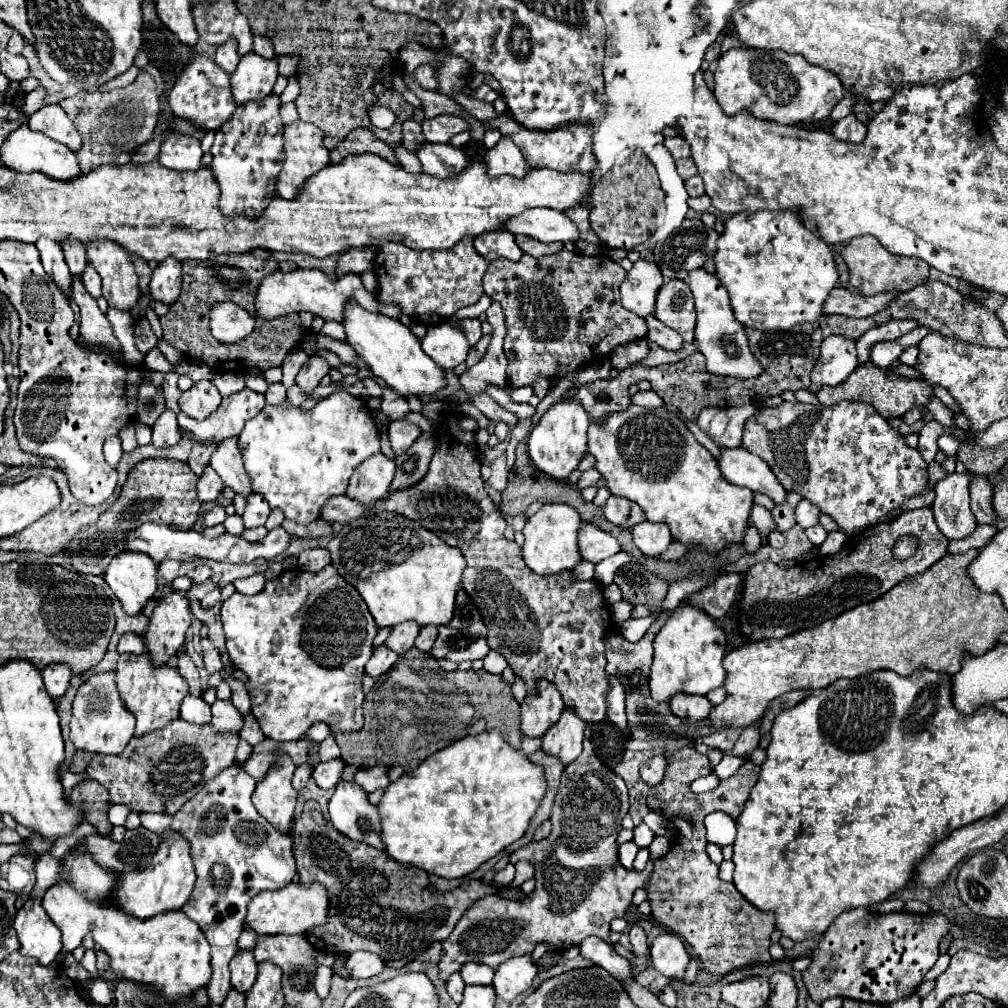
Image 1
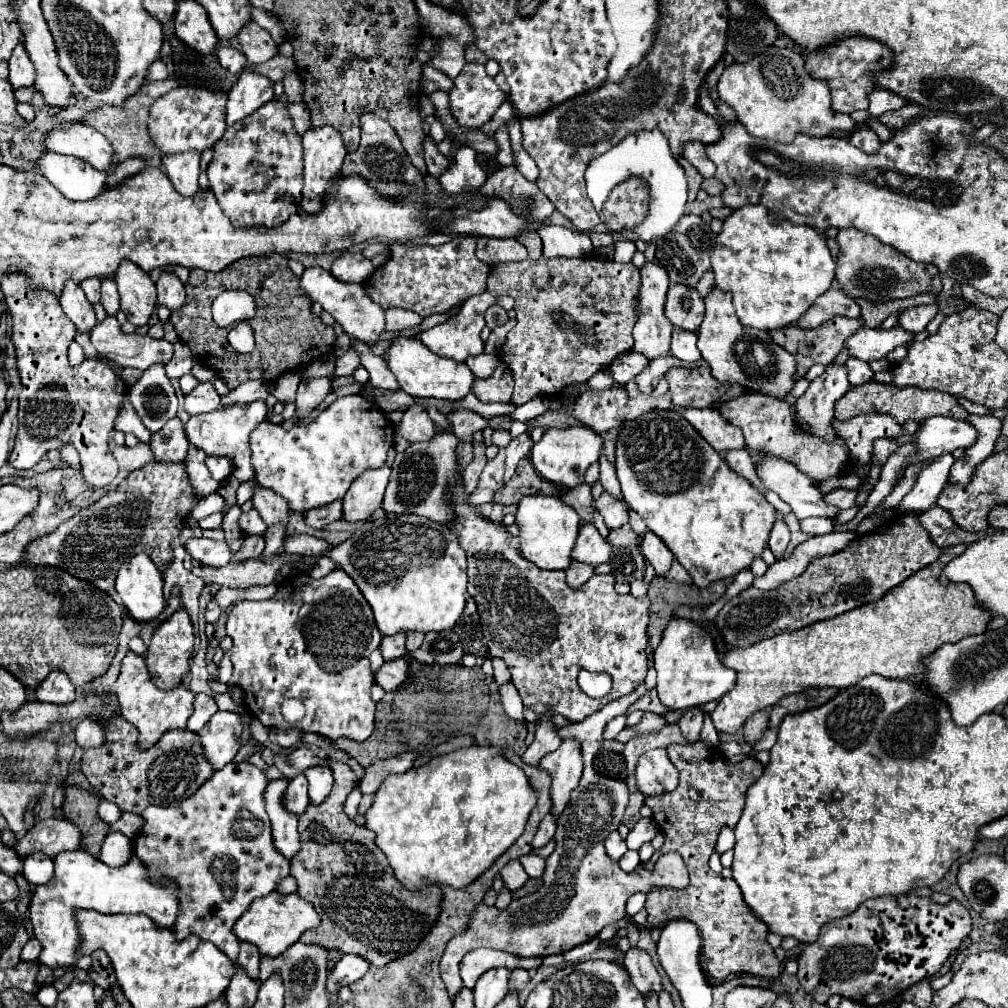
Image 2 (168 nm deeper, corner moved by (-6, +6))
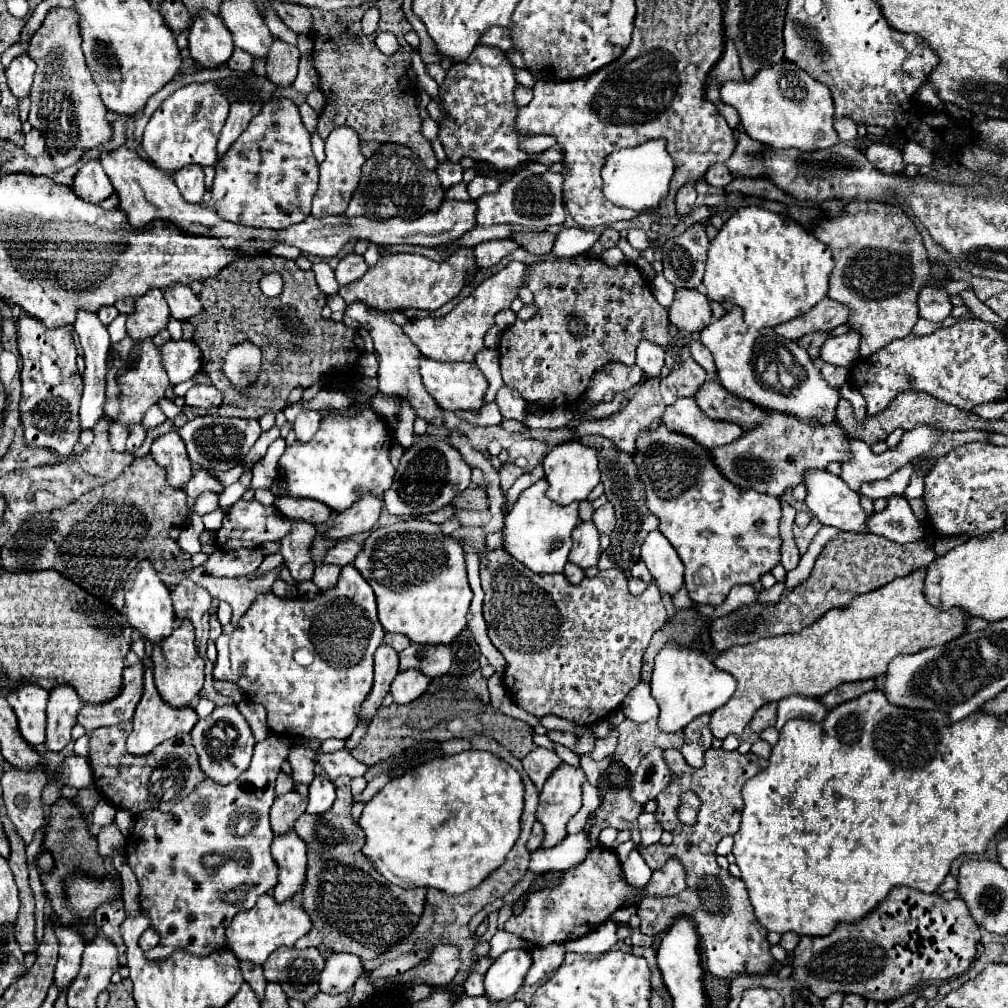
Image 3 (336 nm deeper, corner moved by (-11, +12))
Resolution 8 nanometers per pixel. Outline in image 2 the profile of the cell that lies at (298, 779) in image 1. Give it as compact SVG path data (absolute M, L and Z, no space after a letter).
M298 775L296 779L292 779L288 783L288 789L284 793L284 807L286 811L294 813L294 815L302 815L306 811L306 807L310 805L308 799L308 789L306 789L306 777Z

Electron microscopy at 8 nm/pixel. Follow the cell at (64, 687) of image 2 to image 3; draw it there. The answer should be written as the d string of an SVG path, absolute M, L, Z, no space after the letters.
M67 683L49 691L47 703L47 729L45 747L49 751L61 751L71 741L71 729L75 725L75 715L81 707L81 699L75 689Z

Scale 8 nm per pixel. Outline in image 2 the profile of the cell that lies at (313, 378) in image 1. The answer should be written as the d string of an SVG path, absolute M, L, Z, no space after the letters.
M320 377L320 379L308 379L306 383L300 383L298 387L298 397L296 397L296 413L298 419L304 421L312 409L316 409L324 397L332 391L328 377Z

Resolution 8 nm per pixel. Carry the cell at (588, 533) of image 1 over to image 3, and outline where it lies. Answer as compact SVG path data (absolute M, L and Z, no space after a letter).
M593 521L581 523L573 531L573 547L569 553L569 561L587 569L591 565L597 565L601 557L601 543L599 543L599 531Z

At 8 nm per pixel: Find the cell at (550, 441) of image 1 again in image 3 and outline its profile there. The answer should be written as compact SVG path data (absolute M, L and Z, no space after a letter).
M577 439L555 443L553 449L549 451L549 455L543 461L545 479L549 481L547 497L551 497L559 505L567 505L567 503L573 503L573 501L587 499L587 495L599 483L599 477L601 477L599 467L597 467L597 457L599 457L599 451L595 447L587 447Z

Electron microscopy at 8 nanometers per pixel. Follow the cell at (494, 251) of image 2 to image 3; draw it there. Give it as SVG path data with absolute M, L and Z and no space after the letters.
M495 239L495 241L483 241L473 247L475 261L479 267L493 267L497 265L505 255L519 249L519 243L513 239Z

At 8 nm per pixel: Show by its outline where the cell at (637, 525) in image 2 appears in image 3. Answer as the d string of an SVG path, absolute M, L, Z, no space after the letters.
M607 363L591 379L587 397L593 403L601 403L607 391L629 391L633 385L641 381L641 377L643 377L643 371L639 371L637 365L627 367L623 363Z

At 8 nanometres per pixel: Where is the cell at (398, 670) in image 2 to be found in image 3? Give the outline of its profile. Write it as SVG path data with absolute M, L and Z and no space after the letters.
M417 669L399 671L391 683L391 695L395 703L409 703L417 699L421 693L425 693L427 685L429 685L429 677L423 675L421 671Z

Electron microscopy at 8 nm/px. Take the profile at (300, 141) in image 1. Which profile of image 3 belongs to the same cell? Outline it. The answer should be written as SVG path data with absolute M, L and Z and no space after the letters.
M335 127L329 137L325 139L325 161L319 165L319 189L313 197L313 209L311 215L315 217L323 217L323 215L341 215L347 209L347 203L359 183L359 175L361 175L361 165L363 165L365 157L359 151L359 137L357 133L347 127Z

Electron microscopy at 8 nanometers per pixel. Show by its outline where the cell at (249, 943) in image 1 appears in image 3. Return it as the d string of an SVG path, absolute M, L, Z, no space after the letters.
M241 961L239 963L239 969L241 969L241 973L243 973L243 979L251 985L251 989L255 991L255 995L259 997L259 999L263 999L263 995L265 995L265 985L267 985L267 981L265 981L265 977L263 977L263 967L261 965L255 965L255 963L251 963L251 961Z

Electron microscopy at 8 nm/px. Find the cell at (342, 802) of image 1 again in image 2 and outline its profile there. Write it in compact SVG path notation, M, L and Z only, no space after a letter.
M354 787L352 789L352 793L348 795L348 799L346 799L346 805L344 805L344 811L346 811L346 815L350 817L350 819L354 819L354 821L358 821L358 819L362 819L360 815L358 815L358 803L360 803L360 797L362 797L362 793L360 793L360 789L358 787Z

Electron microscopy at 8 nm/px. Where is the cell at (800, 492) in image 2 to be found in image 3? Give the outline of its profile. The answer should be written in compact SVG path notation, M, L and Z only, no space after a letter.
M807 469L803 473L803 485L807 489L805 505L821 521L821 525L831 525L831 527L837 527L841 531L865 533L867 513L859 505L859 493L849 489L847 483L843 483L843 479L839 475L833 475L827 469Z

